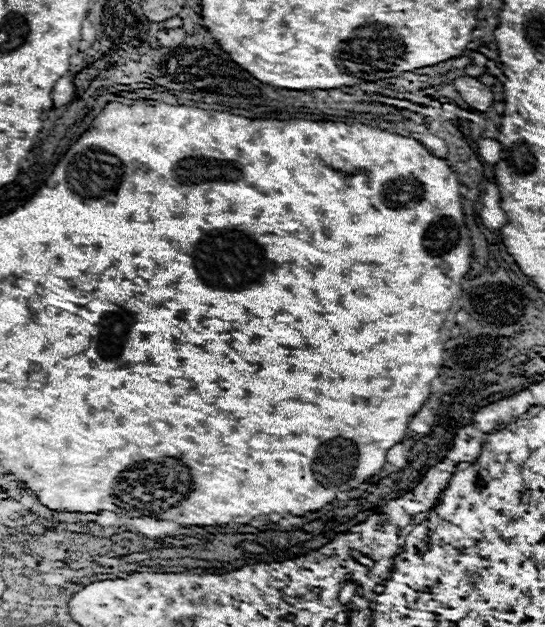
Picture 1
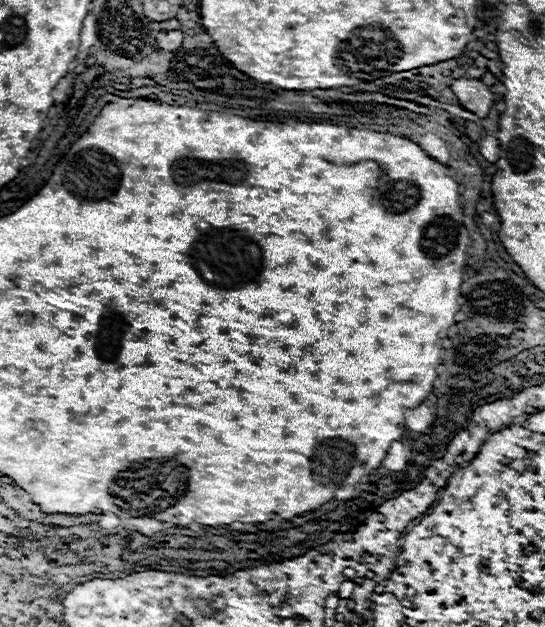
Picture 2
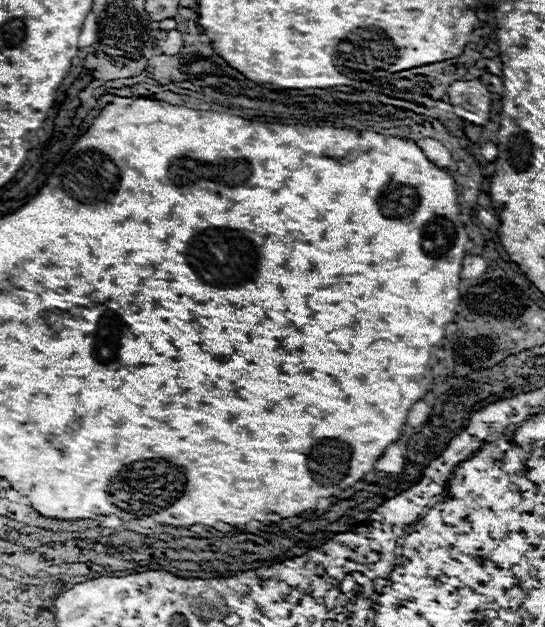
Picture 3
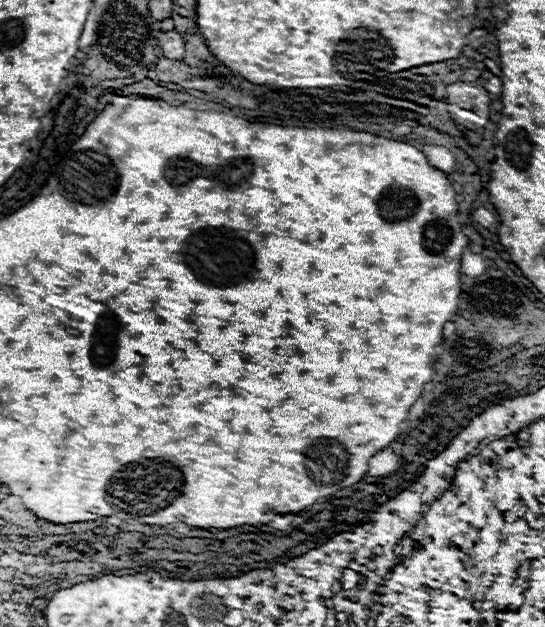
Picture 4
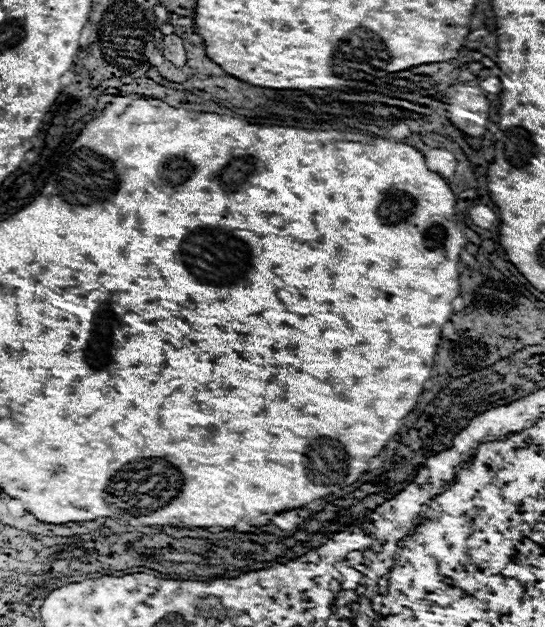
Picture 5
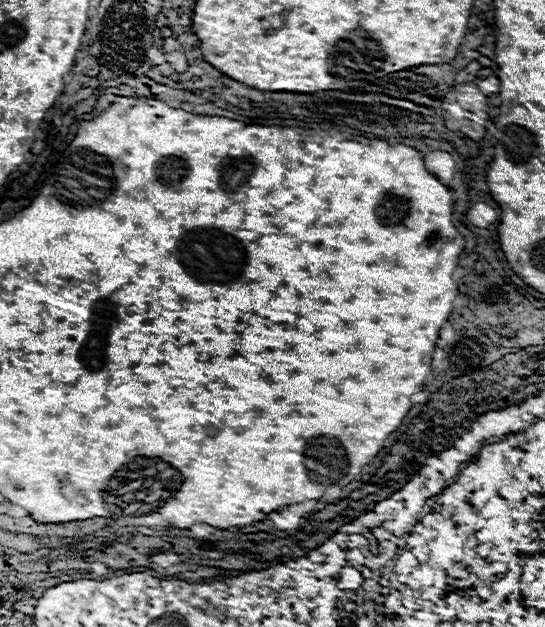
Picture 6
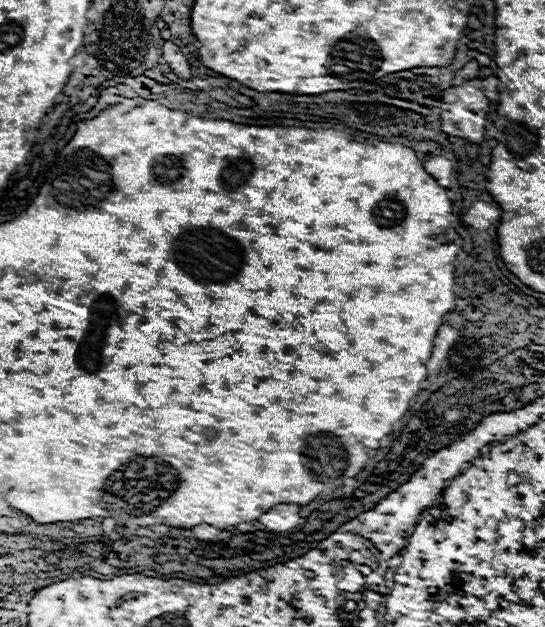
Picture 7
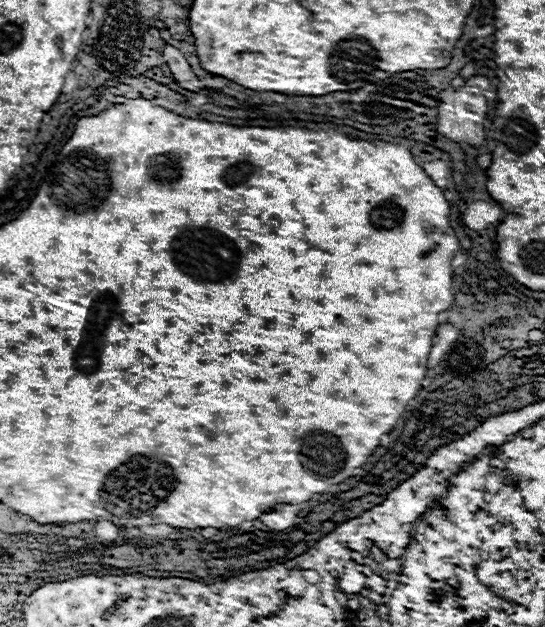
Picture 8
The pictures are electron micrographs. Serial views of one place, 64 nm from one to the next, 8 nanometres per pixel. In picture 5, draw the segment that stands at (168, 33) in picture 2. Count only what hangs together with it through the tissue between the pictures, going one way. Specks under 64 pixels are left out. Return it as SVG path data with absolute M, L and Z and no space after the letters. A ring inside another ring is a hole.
M176 34L164 36L164 40L162 40L162 52L164 52L164 58L168 62L172 62L174 66L184 66L186 64L186 50L182 46L182 40Z

